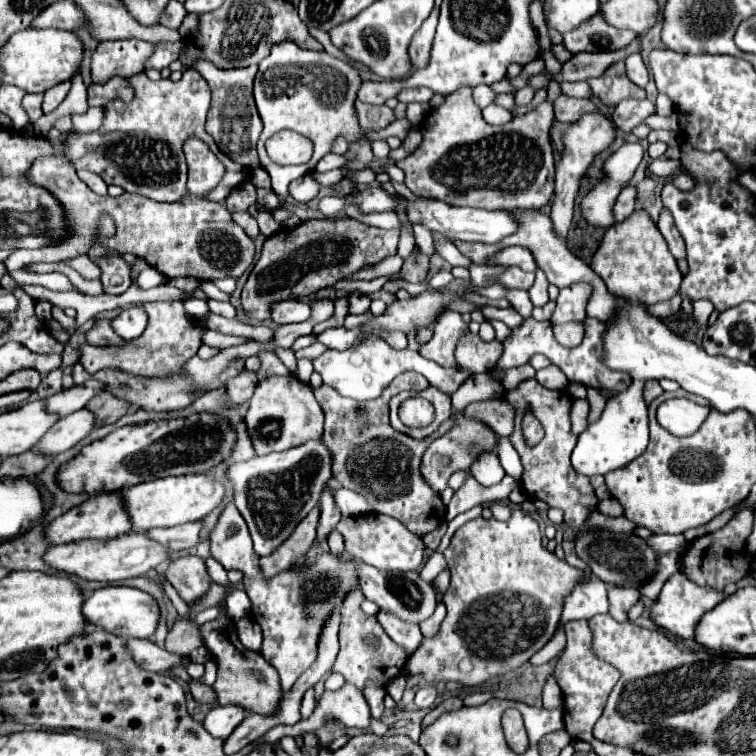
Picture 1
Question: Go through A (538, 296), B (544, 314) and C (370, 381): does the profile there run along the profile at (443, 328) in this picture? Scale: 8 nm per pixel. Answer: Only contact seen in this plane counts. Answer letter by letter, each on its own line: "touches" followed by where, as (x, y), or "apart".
A: apart
B: apart
C: touches (435, 361)

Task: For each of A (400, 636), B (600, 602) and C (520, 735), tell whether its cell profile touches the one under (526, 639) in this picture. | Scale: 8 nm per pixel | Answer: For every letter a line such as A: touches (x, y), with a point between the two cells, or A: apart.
A: touches (417, 649)
B: touches (569, 596)
C: apart

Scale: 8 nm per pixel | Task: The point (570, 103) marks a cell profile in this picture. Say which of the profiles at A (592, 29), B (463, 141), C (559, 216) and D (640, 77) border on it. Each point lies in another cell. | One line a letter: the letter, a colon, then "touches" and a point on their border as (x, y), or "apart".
A: apart
B: touches (553, 111)
C: touches (586, 113)
D: apart

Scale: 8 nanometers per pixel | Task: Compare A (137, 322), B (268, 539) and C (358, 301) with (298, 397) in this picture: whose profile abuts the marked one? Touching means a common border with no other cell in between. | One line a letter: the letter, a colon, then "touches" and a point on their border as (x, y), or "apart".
A: apart
B: touches (290, 447)
C: apart

